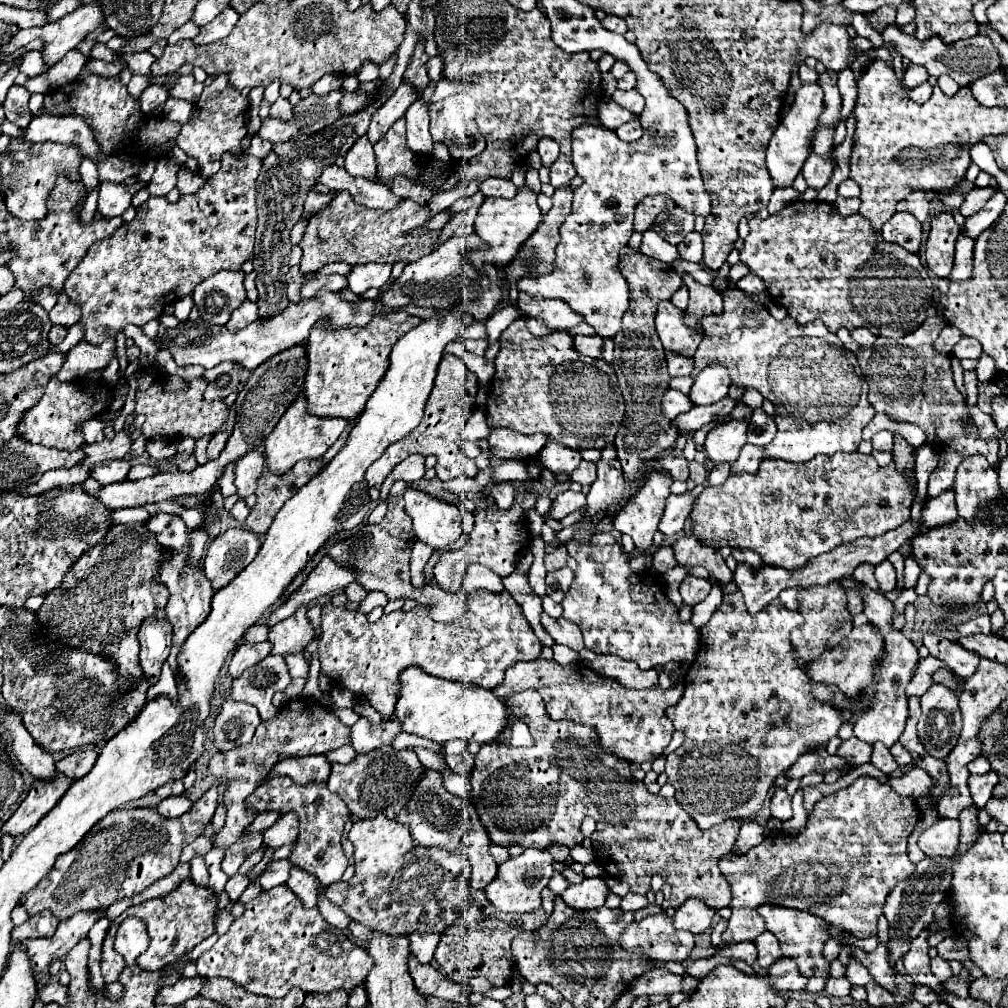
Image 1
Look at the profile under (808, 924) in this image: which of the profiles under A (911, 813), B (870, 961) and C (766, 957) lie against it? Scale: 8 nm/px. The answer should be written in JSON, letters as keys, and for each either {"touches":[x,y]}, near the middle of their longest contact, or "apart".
{"A":{"touches":[789,908]},"B":"apart","C":{"touches":[778,941]}}

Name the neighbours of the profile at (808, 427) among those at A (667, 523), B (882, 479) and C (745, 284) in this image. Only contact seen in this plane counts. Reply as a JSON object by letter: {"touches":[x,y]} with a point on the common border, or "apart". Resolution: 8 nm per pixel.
{"A":"apart","B":{"touches":[812,458]},"C":{"touches":[743,292]}}

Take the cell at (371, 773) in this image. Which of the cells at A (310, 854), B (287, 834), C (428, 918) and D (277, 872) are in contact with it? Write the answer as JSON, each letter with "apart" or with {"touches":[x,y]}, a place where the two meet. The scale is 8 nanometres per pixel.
{"A":{"touches":[339,796]},"B":"apart","C":{"touches":[374,816]},"D":"apart"}

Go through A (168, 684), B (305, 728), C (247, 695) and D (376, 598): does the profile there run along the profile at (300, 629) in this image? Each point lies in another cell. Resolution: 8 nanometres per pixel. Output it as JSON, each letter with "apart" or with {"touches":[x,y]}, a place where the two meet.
{"A":"apart","B":"apart","C":{"touches":[277,654]},"D":"apart"}

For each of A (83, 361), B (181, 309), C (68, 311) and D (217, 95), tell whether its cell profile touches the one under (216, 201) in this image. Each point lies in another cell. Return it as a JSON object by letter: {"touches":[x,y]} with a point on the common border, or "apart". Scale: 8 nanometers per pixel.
{"A":{"touches":[99,343]},"B":{"touches":[181,297]},"C":{"touches":[76,303]},"D":{"touches":[221,159]}}

